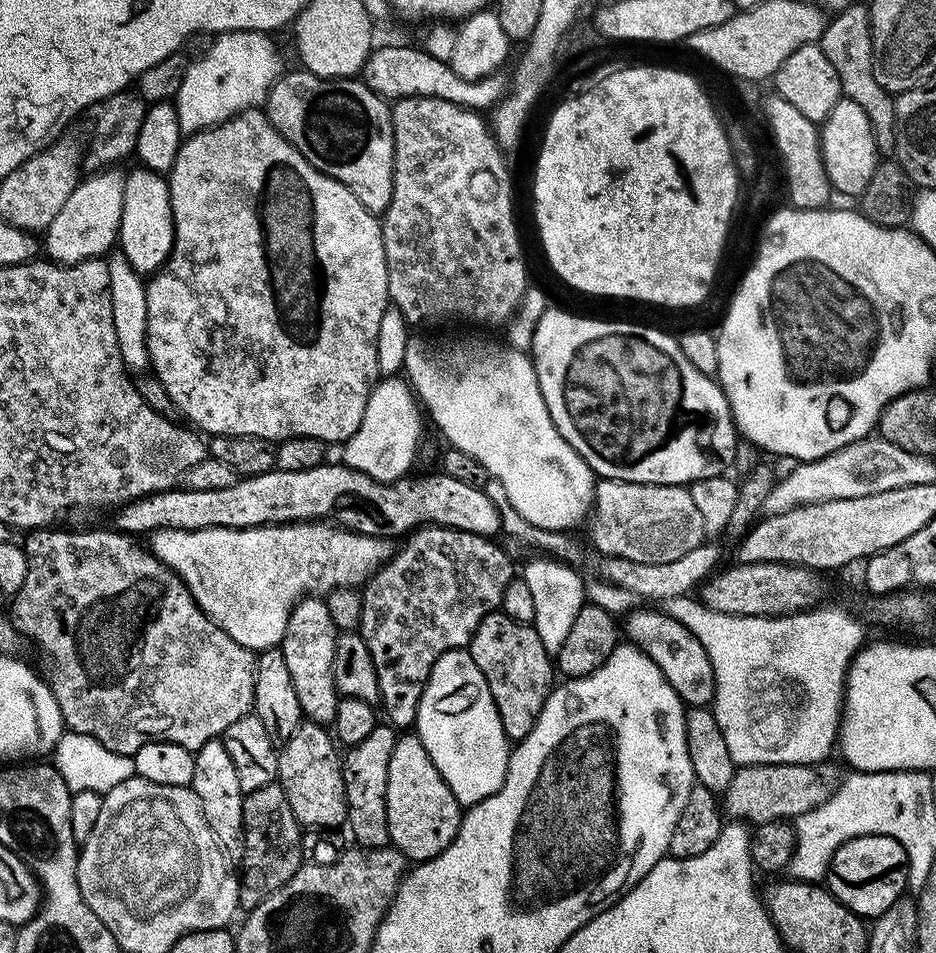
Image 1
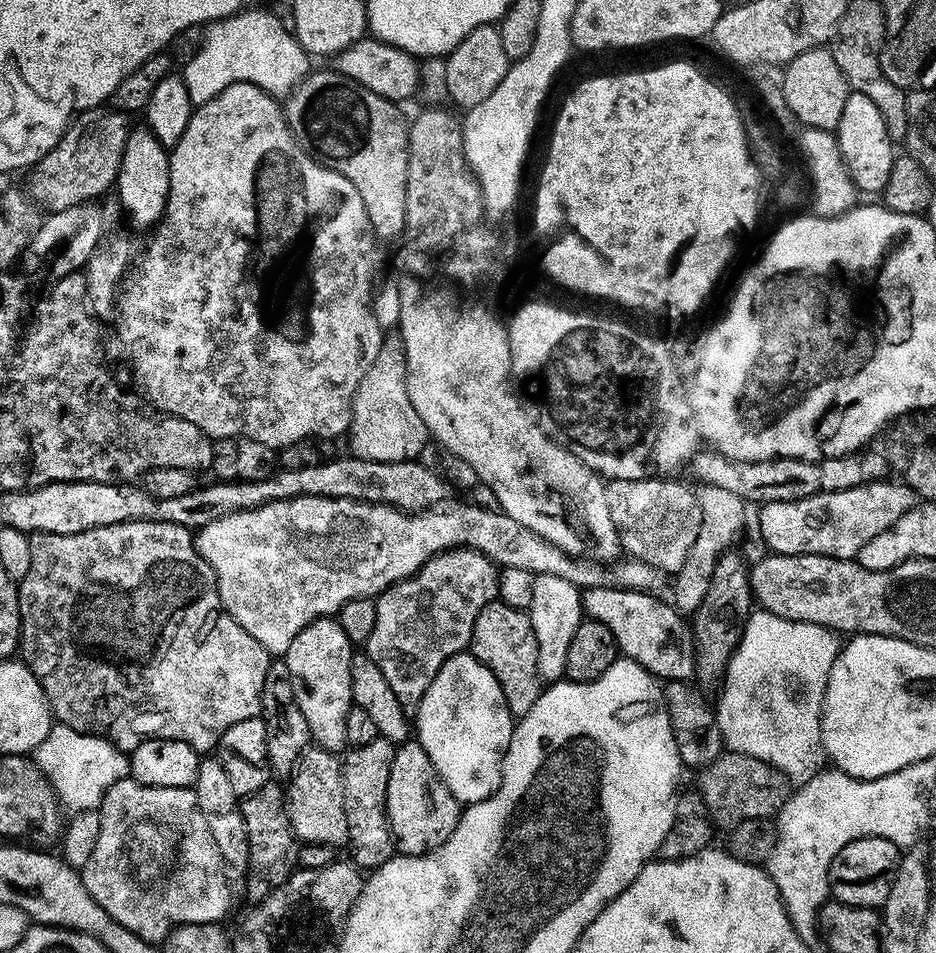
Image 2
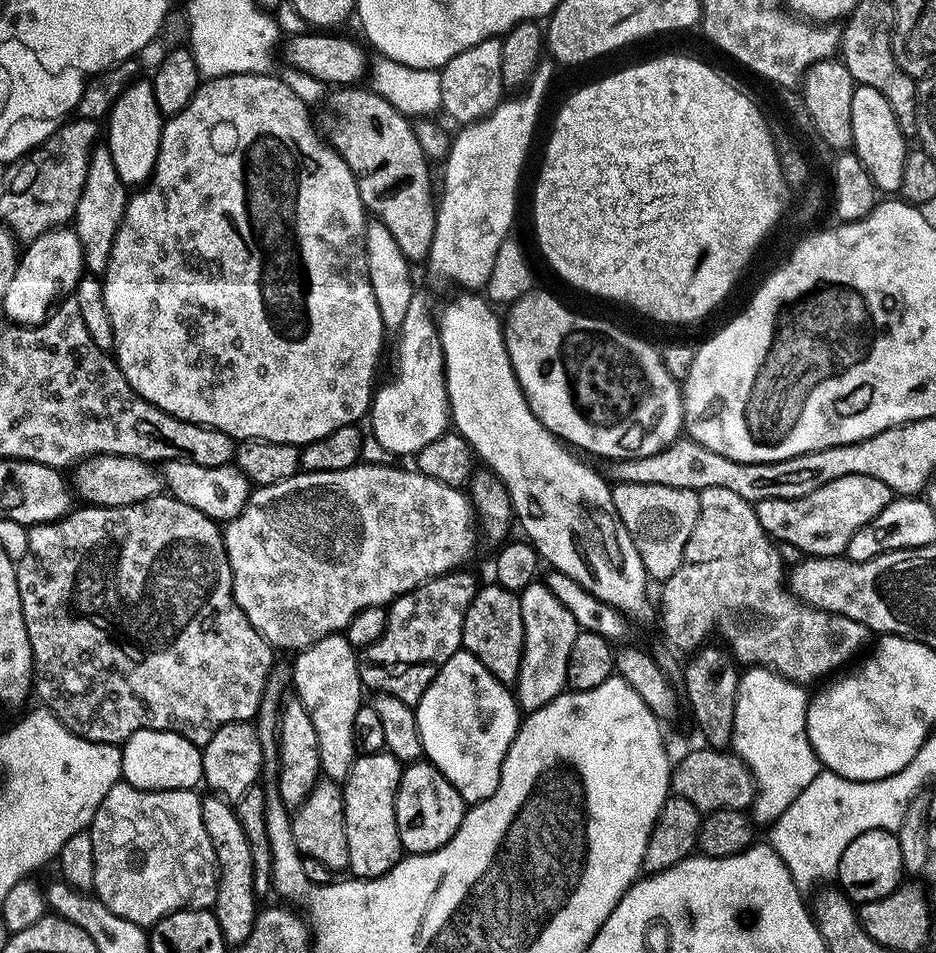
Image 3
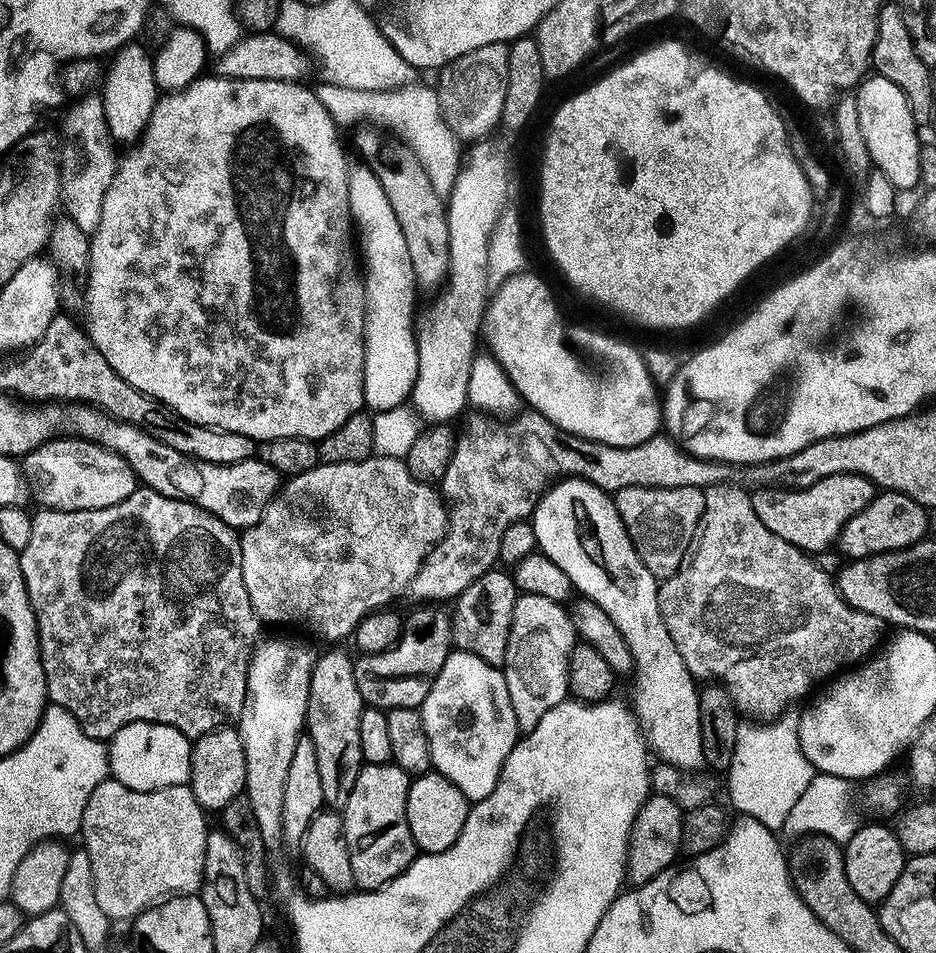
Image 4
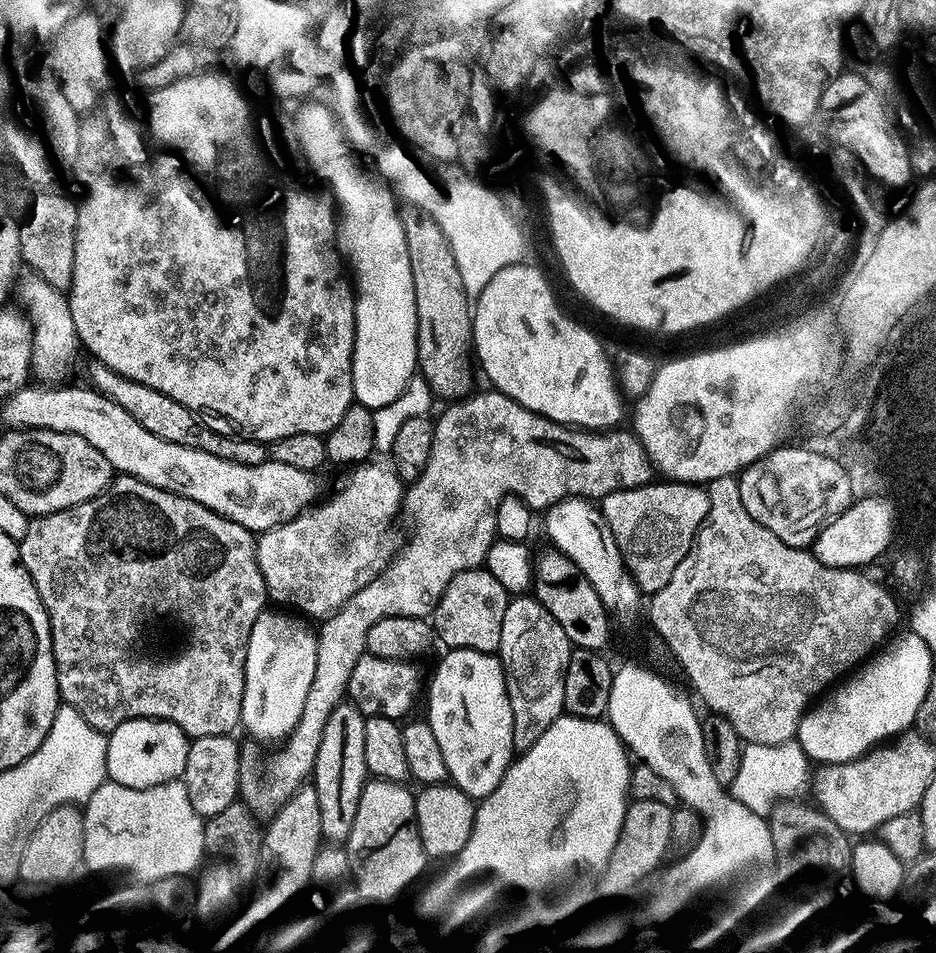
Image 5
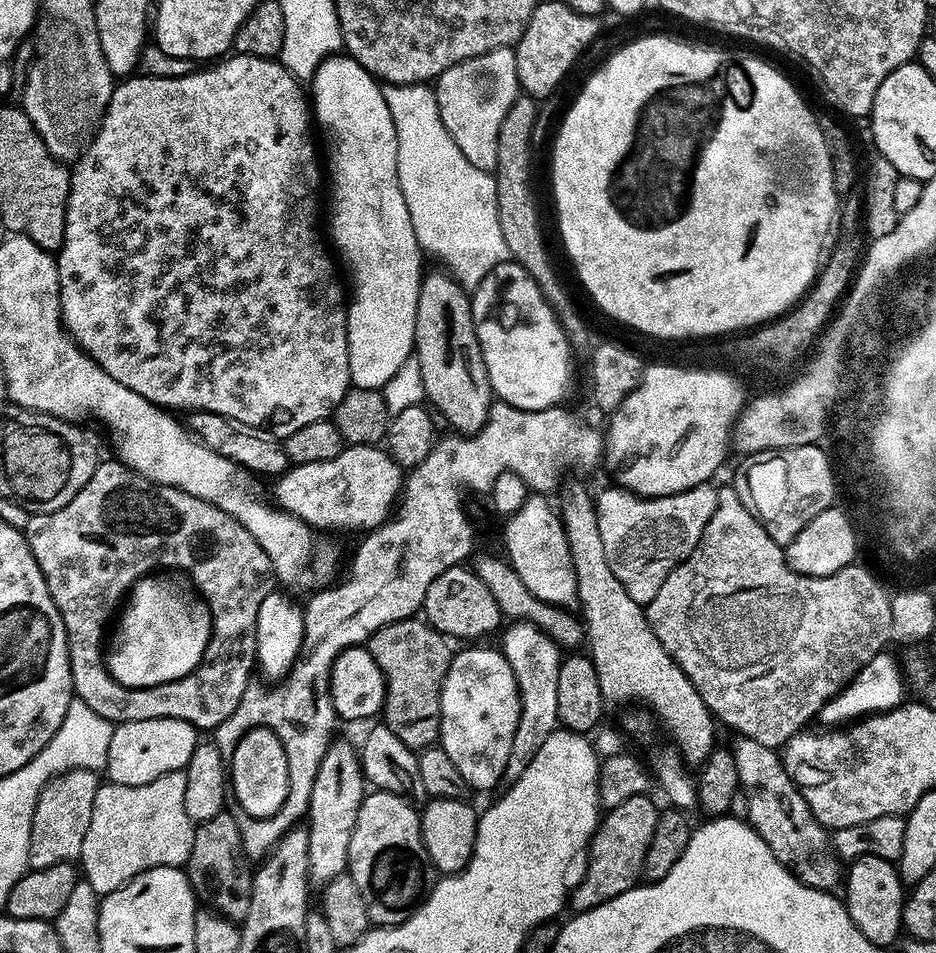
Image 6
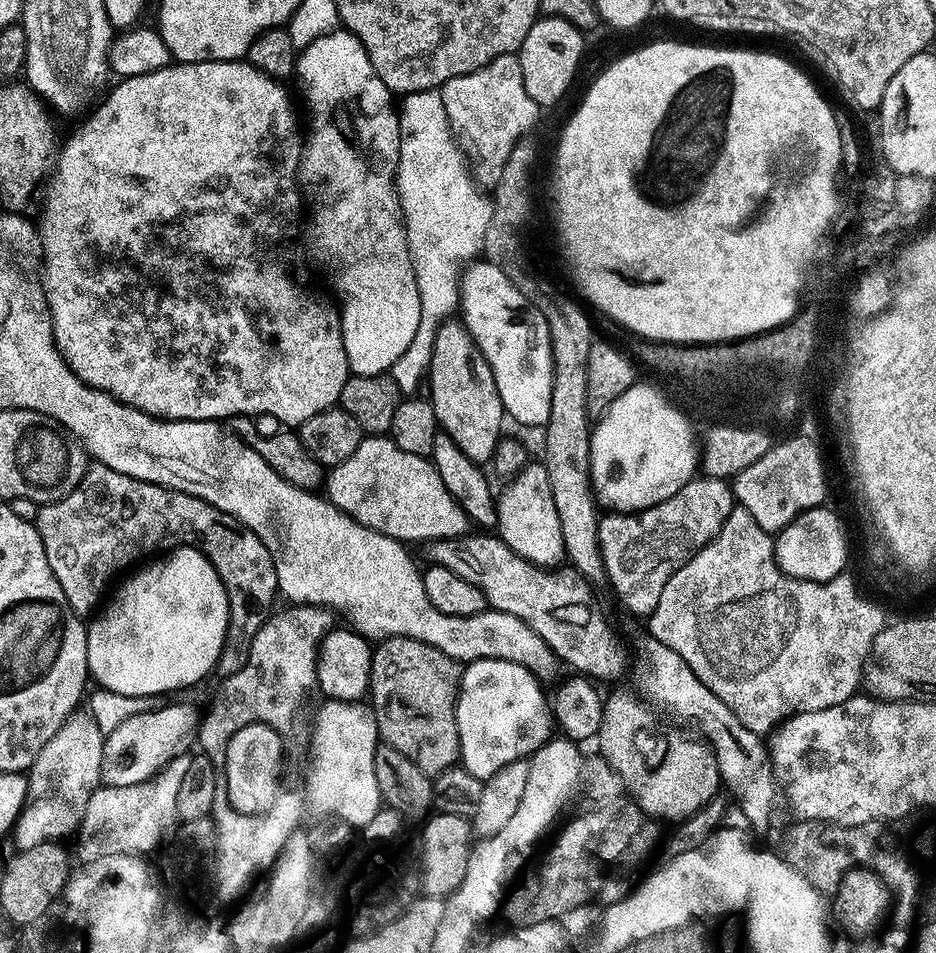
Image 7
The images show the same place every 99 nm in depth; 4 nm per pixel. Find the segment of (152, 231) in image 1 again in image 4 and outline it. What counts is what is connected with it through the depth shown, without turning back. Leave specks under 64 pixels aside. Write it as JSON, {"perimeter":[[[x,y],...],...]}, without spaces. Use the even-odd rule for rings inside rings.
{"perimeter":[[[133,42],[119,49],[111,60],[112,65],[104,76],[104,92],[102,91],[106,126],[110,126],[110,134],[117,145],[131,146],[146,130],[150,114],[158,99],[154,78],[154,56],[151,51],[147,52],[140,42]]]}

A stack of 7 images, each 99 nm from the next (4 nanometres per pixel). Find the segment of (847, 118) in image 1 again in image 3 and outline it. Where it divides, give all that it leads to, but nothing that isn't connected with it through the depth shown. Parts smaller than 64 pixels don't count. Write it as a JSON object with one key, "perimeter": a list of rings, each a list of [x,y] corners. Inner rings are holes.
{"perimeter":[[[857,83],[850,106],[850,130],[852,131],[851,151],[860,159],[877,190],[884,194],[899,193],[904,159],[909,154],[910,144],[904,131],[898,126],[898,118],[894,118],[894,110],[890,110],[888,97],[878,94],[874,86]]]}

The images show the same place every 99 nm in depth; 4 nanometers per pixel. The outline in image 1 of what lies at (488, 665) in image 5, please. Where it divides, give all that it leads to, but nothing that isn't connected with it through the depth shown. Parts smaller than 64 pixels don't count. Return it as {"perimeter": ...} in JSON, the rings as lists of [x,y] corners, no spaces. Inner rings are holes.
{"perimeter":[[[467,650],[447,652],[438,658],[438,662],[434,662],[434,670],[420,699],[414,732],[420,737],[422,746],[426,746],[426,754],[430,754],[434,766],[438,766],[438,774],[442,774],[446,786],[450,786],[454,798],[461,806],[471,806],[490,798],[504,784],[510,741],[502,730],[502,718],[498,714],[498,706],[494,706],[490,686],[486,686],[482,670],[474,666],[474,658]]]}

